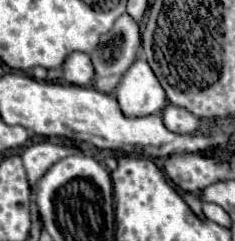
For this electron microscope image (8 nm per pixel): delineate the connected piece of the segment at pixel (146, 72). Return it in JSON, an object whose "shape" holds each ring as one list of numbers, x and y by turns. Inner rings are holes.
{"shape":[[135,61,117,87,117,101,125,117,155,115,165,107,165,91,147,61]]}

